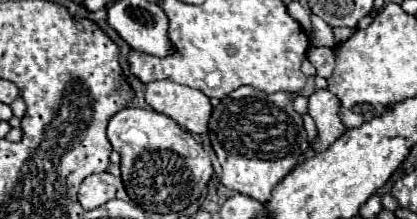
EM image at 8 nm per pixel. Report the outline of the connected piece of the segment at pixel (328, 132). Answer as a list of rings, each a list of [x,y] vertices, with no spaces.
[[[327,89],[315,91],[309,97],[309,115],[317,125],[317,137],[311,141],[311,149],[315,153],[325,151],[337,137],[345,133],[345,125],[341,123],[337,111],[339,111],[339,99]]]

